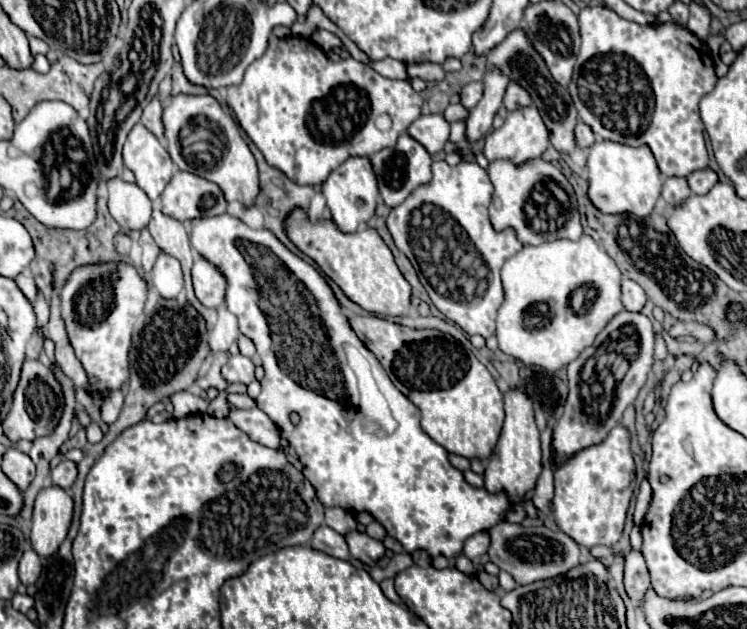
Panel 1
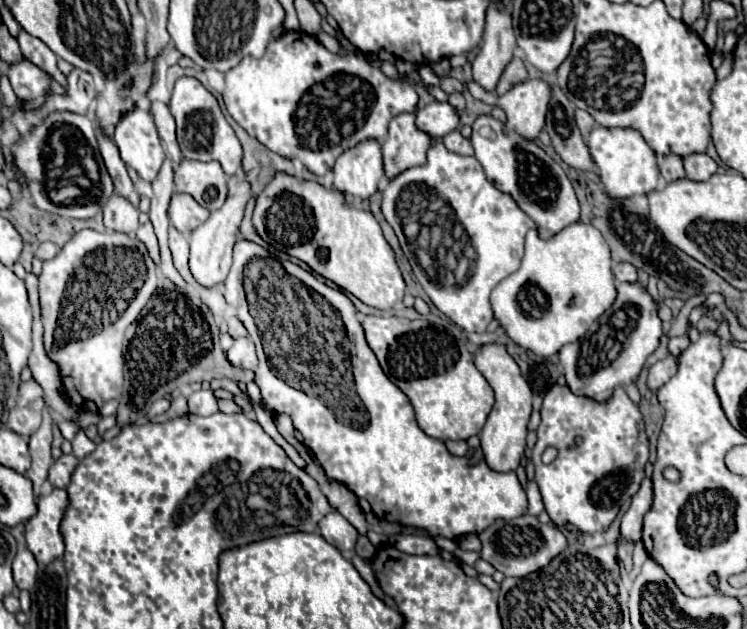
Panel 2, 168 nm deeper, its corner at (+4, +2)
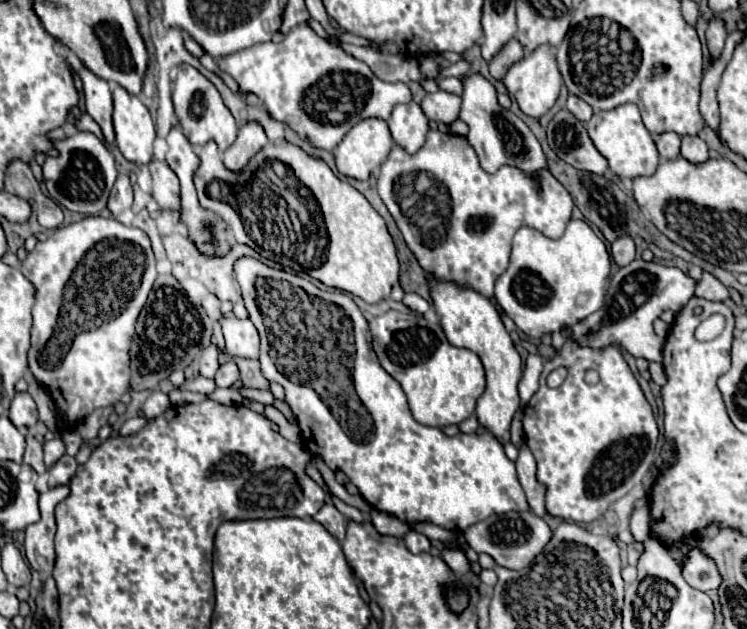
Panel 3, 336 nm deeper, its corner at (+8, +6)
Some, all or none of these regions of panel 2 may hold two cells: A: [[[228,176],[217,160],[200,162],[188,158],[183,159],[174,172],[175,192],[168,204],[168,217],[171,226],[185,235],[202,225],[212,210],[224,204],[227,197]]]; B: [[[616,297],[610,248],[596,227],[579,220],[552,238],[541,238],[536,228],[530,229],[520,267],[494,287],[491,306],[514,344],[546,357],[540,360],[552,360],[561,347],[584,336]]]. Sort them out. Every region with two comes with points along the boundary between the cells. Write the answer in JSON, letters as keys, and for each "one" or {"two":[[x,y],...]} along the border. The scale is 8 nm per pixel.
{"A":{"two":[[175,192],[189,194],[210,211]]},"B":"one"}

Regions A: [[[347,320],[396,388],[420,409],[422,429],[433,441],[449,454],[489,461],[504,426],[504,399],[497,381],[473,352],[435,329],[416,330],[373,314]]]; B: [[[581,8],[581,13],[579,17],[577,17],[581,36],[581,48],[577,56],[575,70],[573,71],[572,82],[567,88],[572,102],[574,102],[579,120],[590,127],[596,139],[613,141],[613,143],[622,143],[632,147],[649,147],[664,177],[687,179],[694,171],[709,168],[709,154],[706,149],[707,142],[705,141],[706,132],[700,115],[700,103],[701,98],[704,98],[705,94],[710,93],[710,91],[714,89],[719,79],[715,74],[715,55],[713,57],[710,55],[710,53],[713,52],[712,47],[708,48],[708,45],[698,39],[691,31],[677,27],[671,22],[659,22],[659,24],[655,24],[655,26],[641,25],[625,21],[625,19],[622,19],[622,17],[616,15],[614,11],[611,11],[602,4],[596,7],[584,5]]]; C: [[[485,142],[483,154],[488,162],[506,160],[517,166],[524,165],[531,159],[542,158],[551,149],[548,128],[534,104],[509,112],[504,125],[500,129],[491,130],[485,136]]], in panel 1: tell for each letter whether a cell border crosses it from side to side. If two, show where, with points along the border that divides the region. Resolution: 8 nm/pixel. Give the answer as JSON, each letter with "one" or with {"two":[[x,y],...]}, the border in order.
{"A":"one","B":"one","C":"one"}

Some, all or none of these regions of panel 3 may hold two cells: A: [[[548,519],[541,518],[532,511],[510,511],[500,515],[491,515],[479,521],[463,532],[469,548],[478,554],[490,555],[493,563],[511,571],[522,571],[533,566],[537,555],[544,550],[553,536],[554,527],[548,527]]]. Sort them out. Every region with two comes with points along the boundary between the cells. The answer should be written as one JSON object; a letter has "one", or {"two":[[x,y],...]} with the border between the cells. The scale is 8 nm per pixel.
{"A":"one"}

